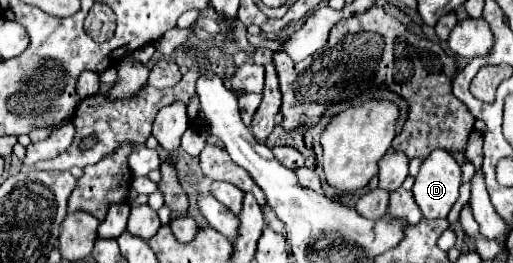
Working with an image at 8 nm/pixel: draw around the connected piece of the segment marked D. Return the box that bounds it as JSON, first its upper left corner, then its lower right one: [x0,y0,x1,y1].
[413,150,461,220]

